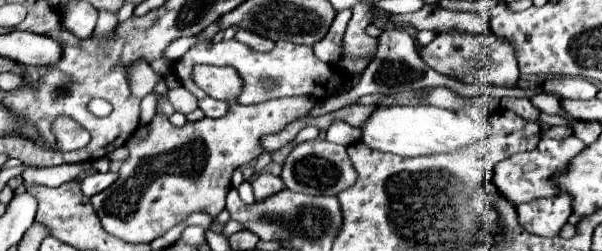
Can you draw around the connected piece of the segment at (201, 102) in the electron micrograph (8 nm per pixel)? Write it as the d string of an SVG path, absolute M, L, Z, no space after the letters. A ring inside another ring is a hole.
M222 40L218 44L212 42L200 42L196 46L192 46L178 62L176 62L176 74L182 80L184 88L188 88L196 98L198 98L198 106L204 110L206 116L226 116L228 112L228 102L224 100L216 100L206 96L194 82L192 82L192 68L196 64L216 64L216 66L234 66L240 74L240 78L244 78L244 90L238 96L238 104L256 104L256 102L264 102L270 98L280 98L280 96L314 96L316 100L324 100L328 96L334 96L336 92L340 92L346 84L346 78L334 70L332 66L328 66L326 62L318 60L312 52L312 46L304 46L304 44L294 44L294 42L286 42L286 40L278 40L274 50L270 52L256 52L250 50L248 46L232 40ZM264 78L272 78L276 82L276 86L272 90L264 90L262 88L262 80Z

